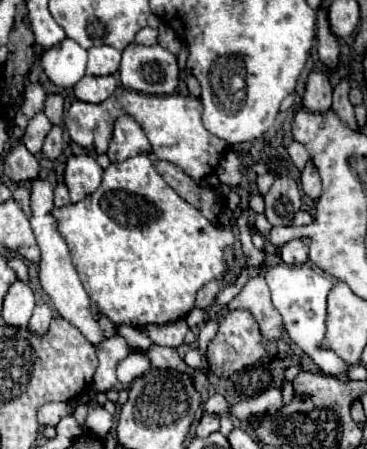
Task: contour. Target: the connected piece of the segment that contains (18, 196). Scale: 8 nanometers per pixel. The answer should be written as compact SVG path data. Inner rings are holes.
M18 184L18 188L14 190L14 200L22 206L26 216L30 216L30 192L28 192L28 188L24 184Z

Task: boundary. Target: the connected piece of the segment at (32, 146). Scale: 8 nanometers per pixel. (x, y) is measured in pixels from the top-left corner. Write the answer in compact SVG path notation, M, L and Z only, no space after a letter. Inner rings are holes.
M38 112L26 126L26 132L22 136L22 142L24 146L32 152L32 154L38 154L42 150L42 144L44 144L44 138L50 130L50 120L46 118L44 112Z

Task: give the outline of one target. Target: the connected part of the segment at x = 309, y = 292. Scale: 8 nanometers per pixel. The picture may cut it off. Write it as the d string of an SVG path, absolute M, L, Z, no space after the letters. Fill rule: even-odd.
M310 261L294 266L294 268L288 268L284 264L264 266L262 274L264 274L264 278L270 286L272 302L274 302L276 310L280 312L280 316L284 320L284 328L288 332L288 338L294 344L298 344L316 362L316 366L324 374L344 380L344 374L348 370L346 362L340 360L334 352L322 348L322 340L324 340L324 334L326 334L326 296L338 280L326 274L326 272L322 272Z

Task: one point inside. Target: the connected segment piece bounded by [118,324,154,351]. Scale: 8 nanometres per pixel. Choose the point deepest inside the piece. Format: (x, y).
(133, 336)

